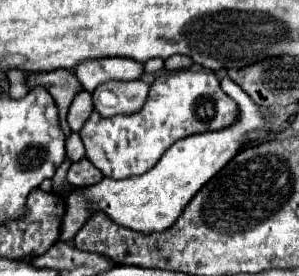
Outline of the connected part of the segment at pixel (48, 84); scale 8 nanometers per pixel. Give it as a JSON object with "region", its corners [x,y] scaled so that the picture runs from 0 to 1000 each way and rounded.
{"region":[[[177,254],[177,261],[137,261],[137,268],[104,268],[97,275],[97,312],[124,319],[144,312],[191,370],[197,391],[197,428],[211,449],[211,478],[231,493],[237,471],[224,457],[224,391],[244,370],[251,341],[271,333],[271,297],[258,290],[244,254]]]}

